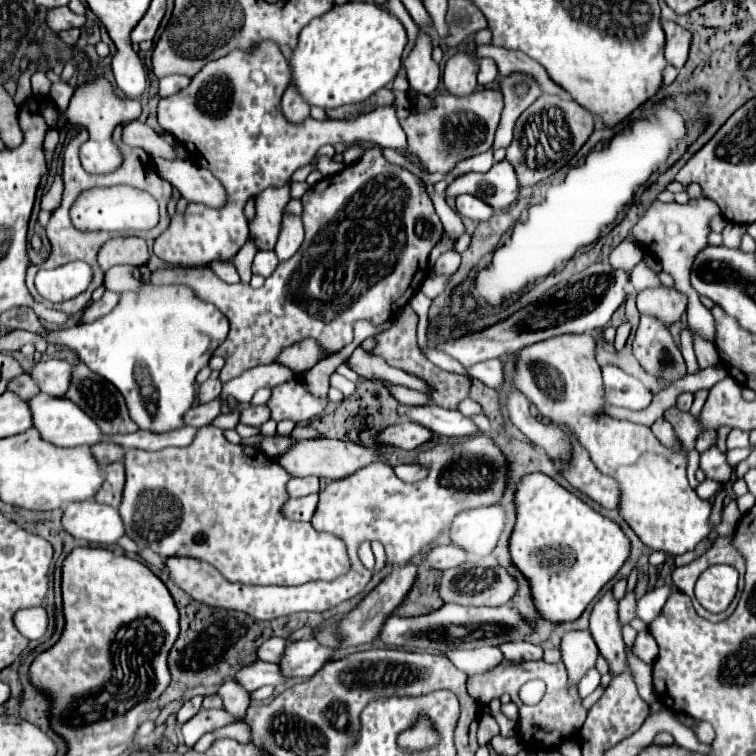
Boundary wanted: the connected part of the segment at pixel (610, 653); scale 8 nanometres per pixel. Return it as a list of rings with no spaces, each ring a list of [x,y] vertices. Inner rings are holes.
[[[609,587],[605,595],[595,603],[589,617],[589,631],[601,651],[601,655],[609,661],[613,675],[619,675],[627,669],[625,659],[625,643],[621,639],[621,623],[617,615],[617,599],[613,597],[613,589]]]

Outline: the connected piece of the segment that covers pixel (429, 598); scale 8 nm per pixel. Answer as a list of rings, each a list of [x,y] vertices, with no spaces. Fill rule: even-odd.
[[[419,567],[415,585],[403,599],[403,605],[395,609],[395,615],[399,617],[415,617],[415,615],[425,615],[443,605],[439,597],[435,597],[435,577],[439,577],[441,571],[431,569],[431,567]]]

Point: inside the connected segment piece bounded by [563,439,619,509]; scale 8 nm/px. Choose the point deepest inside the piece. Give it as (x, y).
(583, 476)

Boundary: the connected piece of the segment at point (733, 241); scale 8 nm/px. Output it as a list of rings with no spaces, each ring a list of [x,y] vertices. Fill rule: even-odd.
[[[727,223],[727,227],[723,229],[723,245],[727,247],[739,247],[739,239],[745,233],[743,225],[737,223]]]

